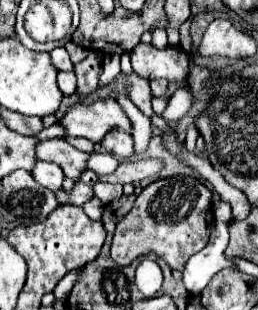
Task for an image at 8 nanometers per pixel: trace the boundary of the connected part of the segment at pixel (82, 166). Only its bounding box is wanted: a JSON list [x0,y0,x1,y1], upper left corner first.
[36,139,92,183]

